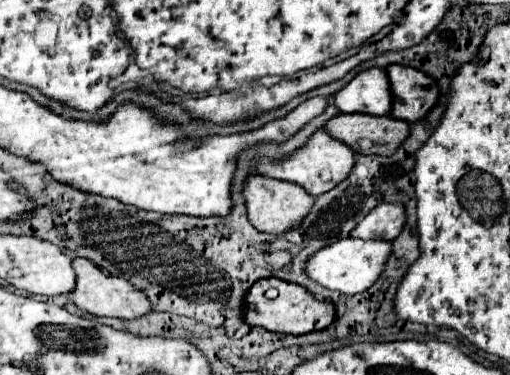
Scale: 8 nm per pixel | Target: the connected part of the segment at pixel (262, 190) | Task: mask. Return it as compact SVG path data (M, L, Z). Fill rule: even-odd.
M250 175L244 181L242 195L244 195L244 201L246 201L246 211L248 211L250 223L258 231L266 231L270 235L280 235L280 233L296 227L314 203L314 197L308 195L300 185L280 181L280 179L268 179L268 177L262 177L262 175Z

